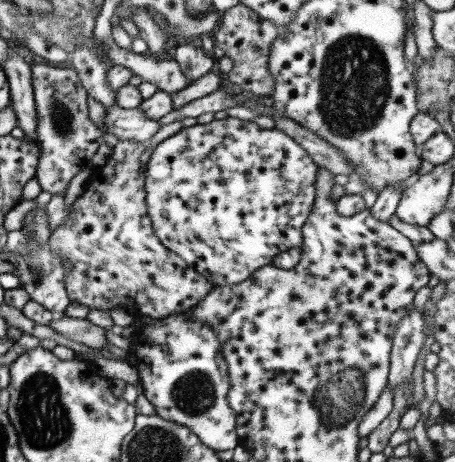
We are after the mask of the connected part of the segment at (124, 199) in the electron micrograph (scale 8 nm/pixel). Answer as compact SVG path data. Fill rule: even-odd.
M115 139L110 159L105 166L90 167L86 189L70 207L71 214L65 222L50 233L48 245L50 251L62 260L65 269L63 282L72 302L106 311L125 308L137 316L160 319L186 312L207 296L214 284L187 266L178 254L165 248L154 233L145 204L145 173L139 169L139 158L144 150L142 142Z

